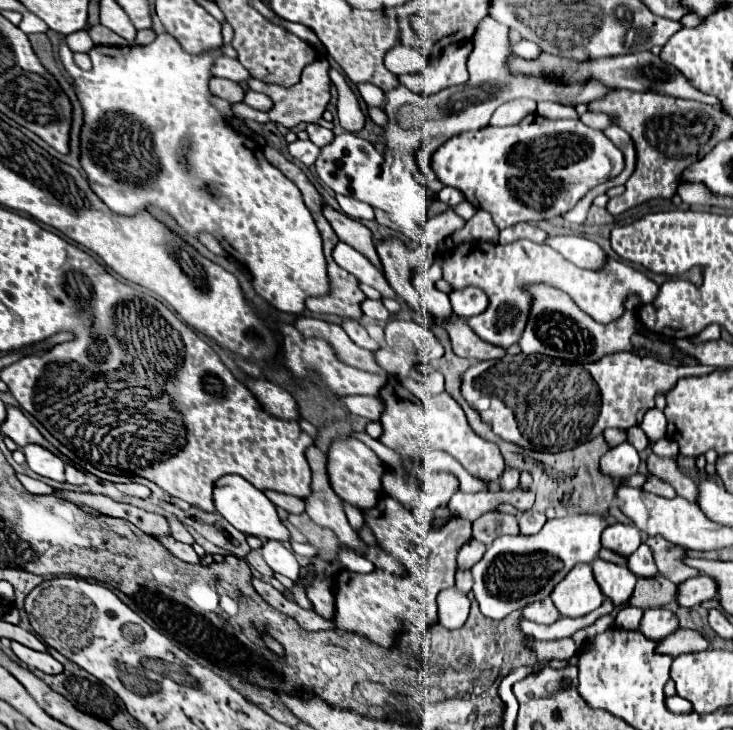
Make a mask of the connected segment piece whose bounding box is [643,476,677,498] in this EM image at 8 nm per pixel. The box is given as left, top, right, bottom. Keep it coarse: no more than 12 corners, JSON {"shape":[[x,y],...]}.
{"shape":[[649,476],[643,490],[663,496],[677,496],[673,486]]}

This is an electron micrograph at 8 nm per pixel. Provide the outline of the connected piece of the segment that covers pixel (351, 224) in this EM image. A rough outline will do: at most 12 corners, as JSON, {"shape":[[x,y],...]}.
{"shape":[[325,206],[323,214],[341,242],[381,270],[369,228]]}

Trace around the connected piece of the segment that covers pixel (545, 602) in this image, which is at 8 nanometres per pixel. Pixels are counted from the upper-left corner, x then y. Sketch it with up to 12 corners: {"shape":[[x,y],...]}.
{"shape":[[549,598],[533,602],[523,616],[535,624],[553,624],[559,618]]}

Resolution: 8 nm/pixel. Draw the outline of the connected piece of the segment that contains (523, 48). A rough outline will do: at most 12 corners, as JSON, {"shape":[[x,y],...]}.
{"shape":[[527,40],[513,44],[521,58],[533,60],[543,52],[537,44]]}

